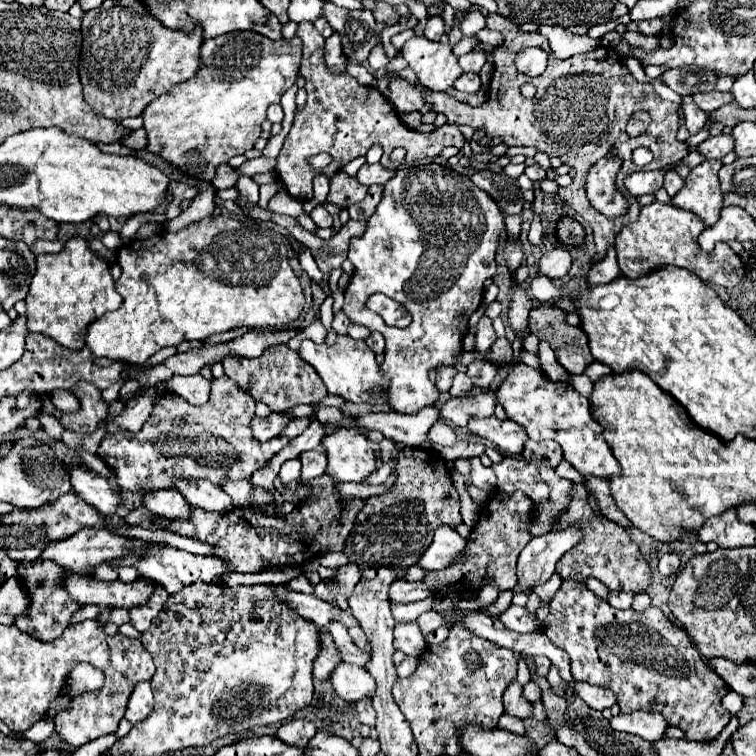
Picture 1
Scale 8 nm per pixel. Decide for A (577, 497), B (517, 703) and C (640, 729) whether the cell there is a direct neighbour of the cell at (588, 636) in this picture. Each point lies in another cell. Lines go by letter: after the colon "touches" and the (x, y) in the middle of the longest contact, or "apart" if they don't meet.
A: touches (574, 579)
B: apart
C: touches (650, 712)

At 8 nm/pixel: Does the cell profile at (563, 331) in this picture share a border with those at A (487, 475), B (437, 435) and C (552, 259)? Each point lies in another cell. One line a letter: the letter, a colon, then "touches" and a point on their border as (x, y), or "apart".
A: apart
B: apart
C: apart

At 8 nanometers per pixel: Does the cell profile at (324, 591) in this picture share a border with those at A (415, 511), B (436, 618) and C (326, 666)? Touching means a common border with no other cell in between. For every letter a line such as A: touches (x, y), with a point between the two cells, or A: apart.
A: touches (356, 564)
B: apart
C: apart

